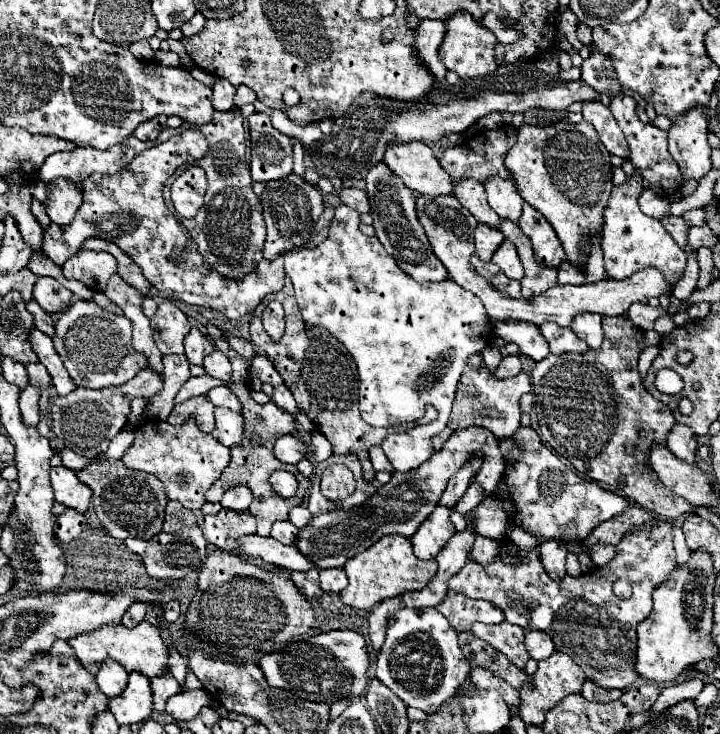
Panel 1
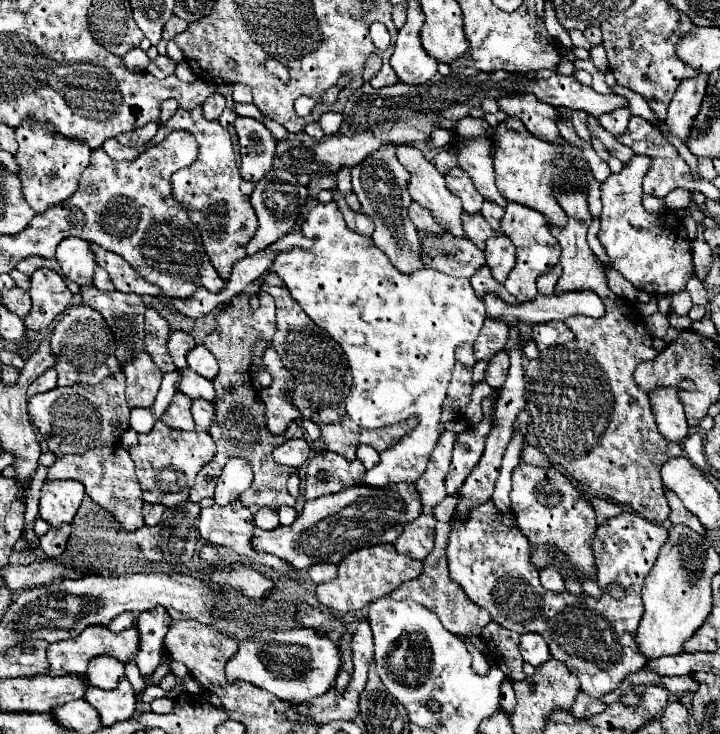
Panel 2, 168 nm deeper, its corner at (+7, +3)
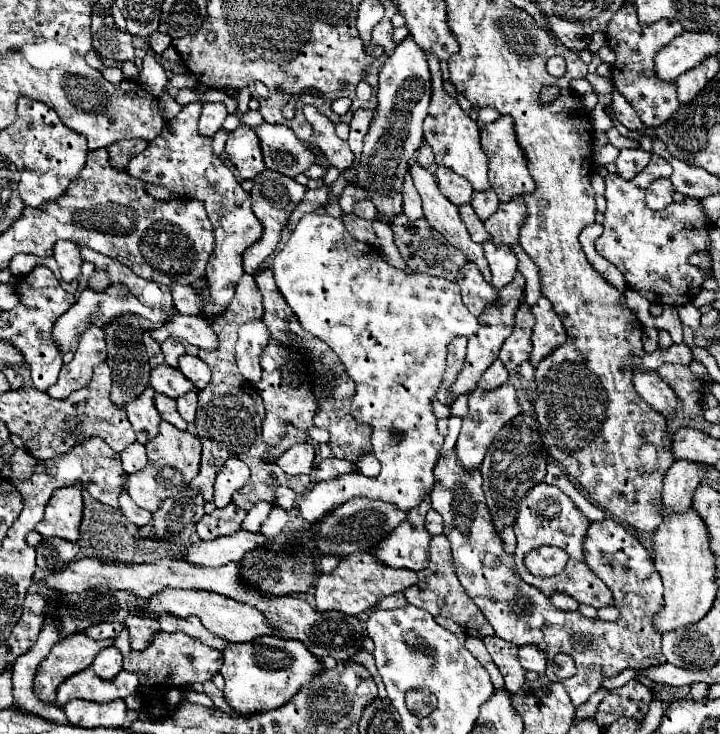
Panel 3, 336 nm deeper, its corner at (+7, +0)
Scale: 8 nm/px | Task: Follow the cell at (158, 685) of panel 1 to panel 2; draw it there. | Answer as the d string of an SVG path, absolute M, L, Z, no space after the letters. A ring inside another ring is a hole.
M157 606L149 612L143 612L137 618L137 630L141 632L141 652L137 652L137 666L141 676L147 680L153 676L161 662L161 650L163 650L163 638L171 624L171 616L165 608Z

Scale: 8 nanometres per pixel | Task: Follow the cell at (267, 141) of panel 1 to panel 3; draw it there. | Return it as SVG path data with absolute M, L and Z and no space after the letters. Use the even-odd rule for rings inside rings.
M243 123L229 133L225 143L225 155L235 165L241 179L253 179L265 169L257 135L253 135L253 129Z

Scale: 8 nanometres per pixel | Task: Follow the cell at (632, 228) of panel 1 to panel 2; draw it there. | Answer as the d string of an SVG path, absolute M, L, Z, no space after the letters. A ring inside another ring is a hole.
M635 154L619 174L611 174L601 184L601 230L599 242L605 248L613 268L621 272L637 290L651 296L675 294L685 290L693 274L693 258L689 238L683 230L683 220L673 212L649 214L641 206L641 182L649 168L649 156Z

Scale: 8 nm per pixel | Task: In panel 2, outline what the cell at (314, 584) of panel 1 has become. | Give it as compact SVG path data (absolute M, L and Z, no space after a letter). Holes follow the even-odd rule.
M229 504L229 506L211 506L211 508L203 508L201 510L201 516L199 516L199 534L207 540L207 542L211 542L211 544L215 544L215 546L225 546L225 548L229 548L229 550L233 550L233 552L237 552L237 554L243 554L243 556L249 556L253 562L257 562L257 564L263 564L263 566L267 566L267 568L271 568L271 570L275 570L275 572L279 572L279 574L289 574L289 572L293 572L293 566L291 564L287 564L285 560L281 560L281 558L277 558L277 556L273 556L273 554L267 554L267 552L257 552L255 548L253 548L253 530L255 530L257 526L255 526L255 522L253 522L253 518L251 518L251 514L249 514L249 510L243 506L243 504Z

